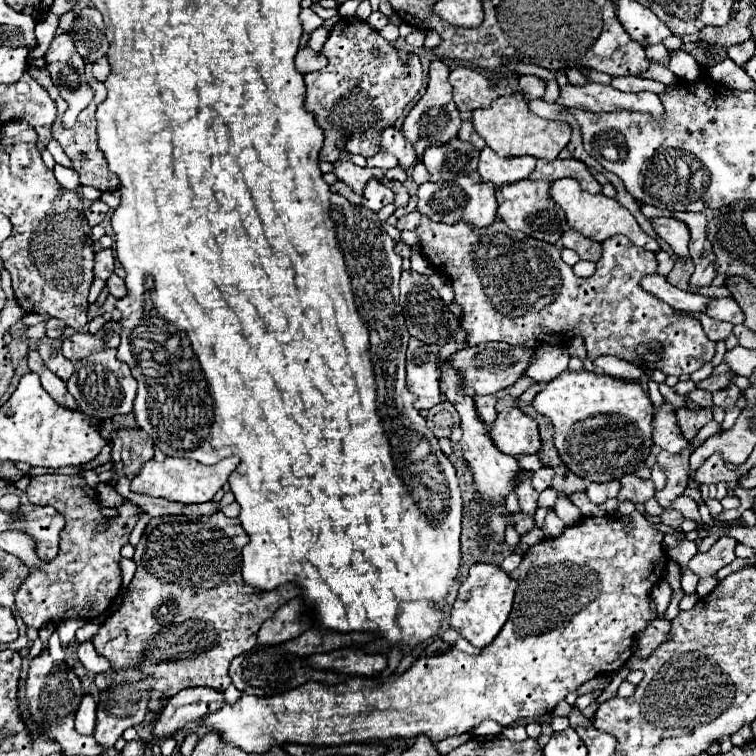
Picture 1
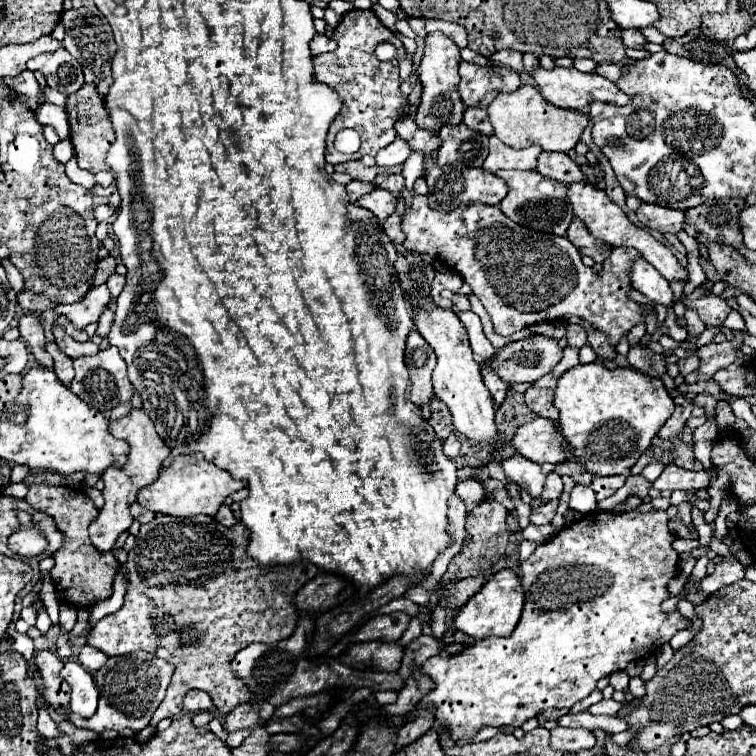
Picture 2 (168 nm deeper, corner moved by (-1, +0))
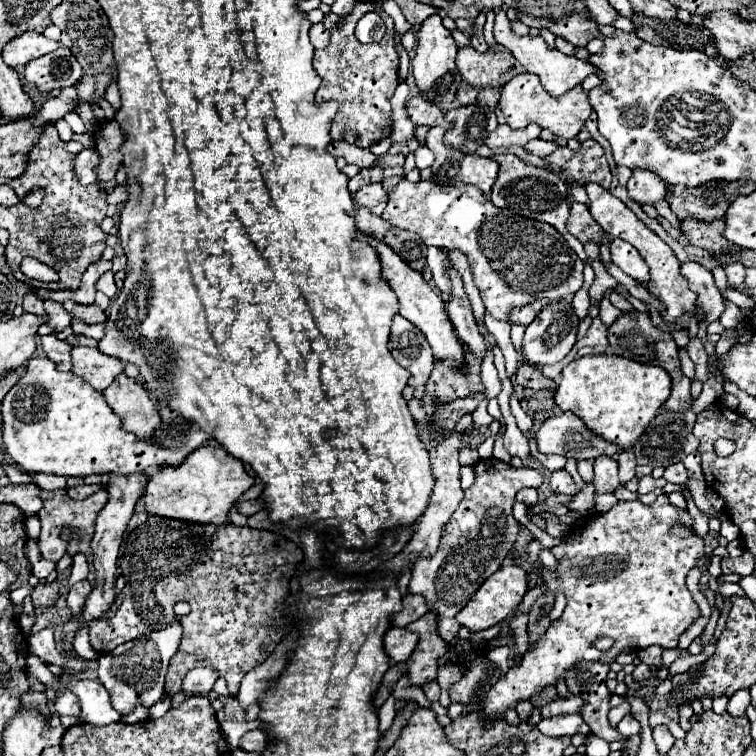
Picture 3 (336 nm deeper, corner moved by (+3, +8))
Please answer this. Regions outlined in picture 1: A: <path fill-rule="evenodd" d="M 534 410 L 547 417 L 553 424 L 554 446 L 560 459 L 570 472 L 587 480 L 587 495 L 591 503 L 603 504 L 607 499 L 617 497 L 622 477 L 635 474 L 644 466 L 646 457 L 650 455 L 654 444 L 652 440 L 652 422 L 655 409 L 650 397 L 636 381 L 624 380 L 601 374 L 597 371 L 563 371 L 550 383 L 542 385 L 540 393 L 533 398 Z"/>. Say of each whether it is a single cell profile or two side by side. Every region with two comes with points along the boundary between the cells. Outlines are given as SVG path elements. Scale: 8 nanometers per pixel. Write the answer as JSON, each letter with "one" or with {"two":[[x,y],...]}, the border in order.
{"A":{"two":[[619,480],[604,482],[589,482]]}}

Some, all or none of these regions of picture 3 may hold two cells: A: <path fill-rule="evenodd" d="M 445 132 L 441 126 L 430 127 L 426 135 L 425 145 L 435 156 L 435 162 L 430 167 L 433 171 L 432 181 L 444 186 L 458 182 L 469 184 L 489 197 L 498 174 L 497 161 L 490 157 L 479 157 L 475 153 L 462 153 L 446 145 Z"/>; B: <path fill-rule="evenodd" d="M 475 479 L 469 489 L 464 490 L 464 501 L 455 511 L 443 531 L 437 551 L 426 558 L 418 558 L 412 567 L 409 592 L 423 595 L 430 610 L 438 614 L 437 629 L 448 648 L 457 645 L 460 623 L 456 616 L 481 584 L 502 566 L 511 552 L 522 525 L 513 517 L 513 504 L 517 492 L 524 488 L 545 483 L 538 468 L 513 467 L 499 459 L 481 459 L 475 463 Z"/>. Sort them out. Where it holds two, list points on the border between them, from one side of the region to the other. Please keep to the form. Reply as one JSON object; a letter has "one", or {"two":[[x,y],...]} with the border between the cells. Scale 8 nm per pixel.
{"A":"one","B":"one"}

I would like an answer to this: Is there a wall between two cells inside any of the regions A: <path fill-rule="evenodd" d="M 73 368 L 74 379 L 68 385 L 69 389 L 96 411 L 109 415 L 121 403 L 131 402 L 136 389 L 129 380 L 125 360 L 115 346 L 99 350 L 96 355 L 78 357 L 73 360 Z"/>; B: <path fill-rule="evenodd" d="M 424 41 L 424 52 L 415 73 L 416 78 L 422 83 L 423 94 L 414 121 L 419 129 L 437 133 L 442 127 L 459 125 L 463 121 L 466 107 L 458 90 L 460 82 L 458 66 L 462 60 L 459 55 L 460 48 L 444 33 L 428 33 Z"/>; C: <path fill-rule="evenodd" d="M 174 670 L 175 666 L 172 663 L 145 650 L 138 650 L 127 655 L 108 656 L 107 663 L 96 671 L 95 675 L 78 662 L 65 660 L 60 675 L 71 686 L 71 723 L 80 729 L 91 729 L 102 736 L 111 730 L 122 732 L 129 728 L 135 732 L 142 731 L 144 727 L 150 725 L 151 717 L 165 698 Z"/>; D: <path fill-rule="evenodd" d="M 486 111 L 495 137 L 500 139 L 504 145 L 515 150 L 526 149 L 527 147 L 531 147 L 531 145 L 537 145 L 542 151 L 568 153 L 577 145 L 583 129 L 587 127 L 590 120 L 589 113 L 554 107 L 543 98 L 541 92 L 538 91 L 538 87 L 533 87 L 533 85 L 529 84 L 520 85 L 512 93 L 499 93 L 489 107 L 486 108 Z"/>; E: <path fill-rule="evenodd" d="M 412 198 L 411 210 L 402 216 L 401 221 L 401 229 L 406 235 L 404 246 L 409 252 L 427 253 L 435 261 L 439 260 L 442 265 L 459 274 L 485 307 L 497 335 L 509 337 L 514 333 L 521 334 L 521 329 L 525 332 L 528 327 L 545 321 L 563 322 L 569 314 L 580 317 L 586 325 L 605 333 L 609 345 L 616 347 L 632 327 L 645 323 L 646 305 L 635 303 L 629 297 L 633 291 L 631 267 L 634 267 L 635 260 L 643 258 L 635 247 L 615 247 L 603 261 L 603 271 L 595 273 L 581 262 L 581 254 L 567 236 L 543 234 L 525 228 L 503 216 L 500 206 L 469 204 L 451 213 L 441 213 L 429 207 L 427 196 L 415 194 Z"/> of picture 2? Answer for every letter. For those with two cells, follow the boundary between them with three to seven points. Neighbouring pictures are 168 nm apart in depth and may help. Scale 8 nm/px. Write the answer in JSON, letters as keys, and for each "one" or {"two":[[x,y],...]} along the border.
{"A":"one","B":"one","C":{"two":[[95,675],[98,698],[94,713],[82,717],[71,712]]},"D":"one","E":"one"}

